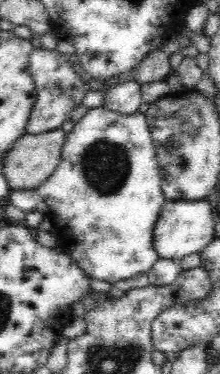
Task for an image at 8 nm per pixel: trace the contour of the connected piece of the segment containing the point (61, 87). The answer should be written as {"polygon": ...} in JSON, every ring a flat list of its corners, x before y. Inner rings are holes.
{"polygon":[[32,48,29,53,27,70,31,73,31,80,36,87,36,98,33,109,29,113,25,134,40,134,50,132,61,127,66,119,72,118,74,110,82,106,83,99,90,91,90,86,84,83,73,68,67,63,68,56,60,54,57,50,47,48]]}

